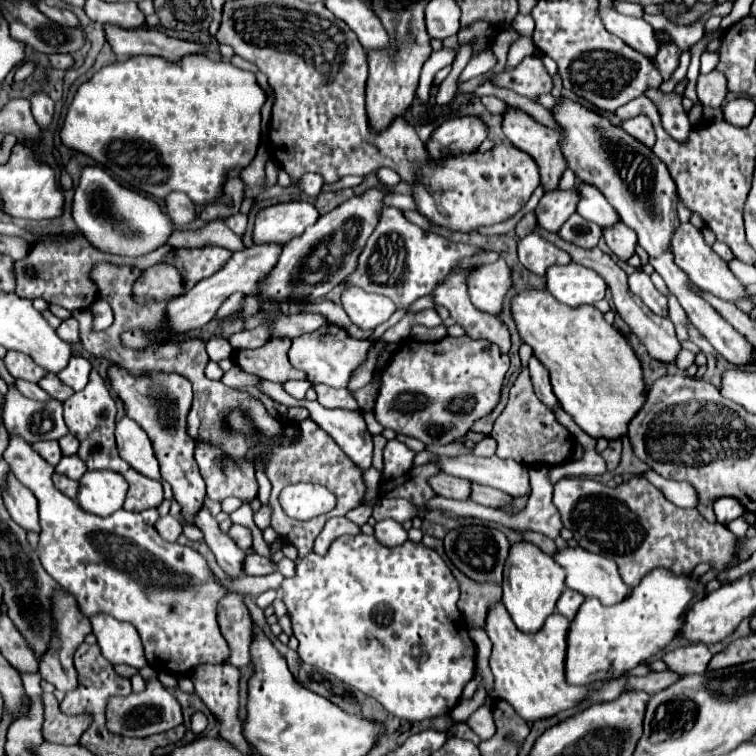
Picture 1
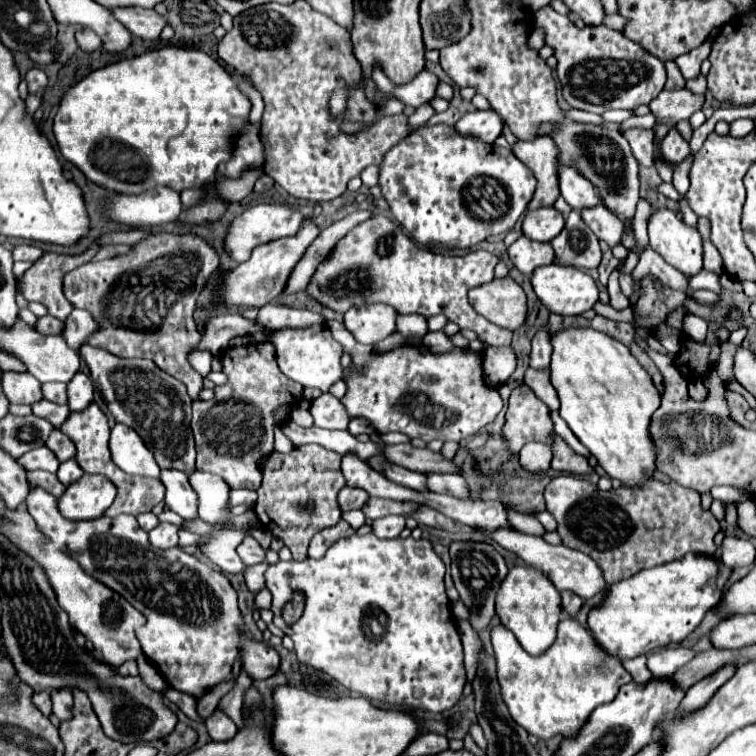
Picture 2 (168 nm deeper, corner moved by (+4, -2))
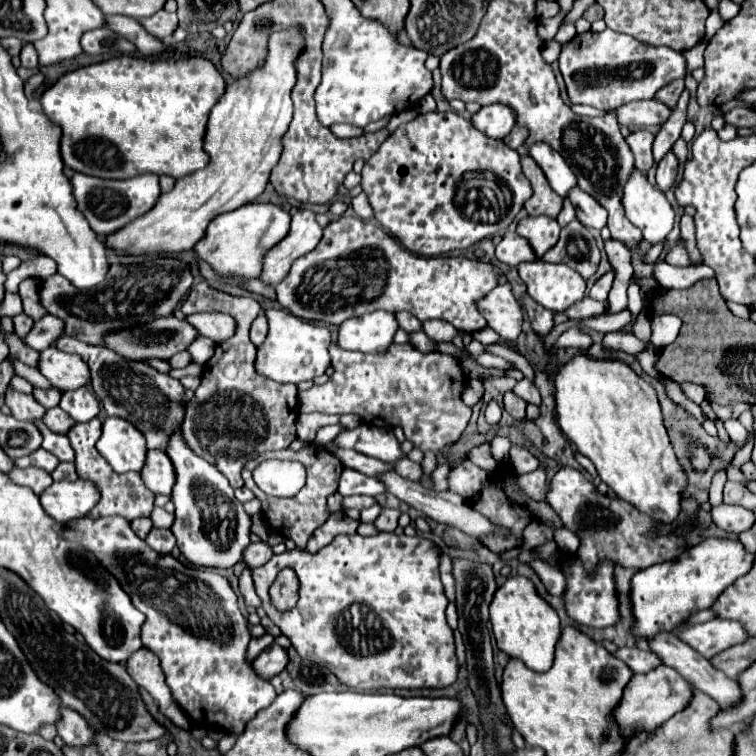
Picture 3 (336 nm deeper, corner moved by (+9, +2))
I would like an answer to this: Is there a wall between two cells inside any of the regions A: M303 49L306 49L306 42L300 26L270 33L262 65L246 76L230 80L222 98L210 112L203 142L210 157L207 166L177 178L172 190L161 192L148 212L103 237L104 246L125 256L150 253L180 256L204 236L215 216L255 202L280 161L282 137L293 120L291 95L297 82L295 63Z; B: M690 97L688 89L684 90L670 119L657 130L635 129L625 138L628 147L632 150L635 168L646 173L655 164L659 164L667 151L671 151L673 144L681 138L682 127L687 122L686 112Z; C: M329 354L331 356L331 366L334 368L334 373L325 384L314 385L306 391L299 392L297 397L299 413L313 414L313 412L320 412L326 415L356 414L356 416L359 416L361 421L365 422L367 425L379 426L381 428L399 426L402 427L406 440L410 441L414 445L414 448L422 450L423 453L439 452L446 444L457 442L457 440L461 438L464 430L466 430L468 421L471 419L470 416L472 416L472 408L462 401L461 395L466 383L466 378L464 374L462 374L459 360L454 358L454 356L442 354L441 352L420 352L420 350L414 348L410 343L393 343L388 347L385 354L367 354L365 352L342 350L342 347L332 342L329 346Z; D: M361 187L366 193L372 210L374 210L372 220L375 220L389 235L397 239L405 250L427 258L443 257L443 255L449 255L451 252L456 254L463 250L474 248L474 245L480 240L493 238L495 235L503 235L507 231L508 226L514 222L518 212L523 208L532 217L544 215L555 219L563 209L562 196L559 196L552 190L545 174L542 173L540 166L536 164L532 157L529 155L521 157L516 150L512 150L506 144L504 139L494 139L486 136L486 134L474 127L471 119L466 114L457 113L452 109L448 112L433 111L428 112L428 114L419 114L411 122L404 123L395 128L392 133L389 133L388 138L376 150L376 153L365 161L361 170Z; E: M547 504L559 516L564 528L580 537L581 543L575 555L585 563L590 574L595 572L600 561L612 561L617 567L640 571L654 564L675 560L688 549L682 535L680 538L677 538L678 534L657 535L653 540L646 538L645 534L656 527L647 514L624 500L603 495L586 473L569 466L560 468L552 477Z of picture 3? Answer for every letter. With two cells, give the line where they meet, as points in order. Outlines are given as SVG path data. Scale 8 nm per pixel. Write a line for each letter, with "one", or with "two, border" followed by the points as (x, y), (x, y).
A: one
B: two, border (656, 130), (655, 138), (652, 142), (652, 156), (655, 163)
C: one
D: two, border (521, 157), (520, 165), (522, 172), (532, 190), (523, 207)
E: one

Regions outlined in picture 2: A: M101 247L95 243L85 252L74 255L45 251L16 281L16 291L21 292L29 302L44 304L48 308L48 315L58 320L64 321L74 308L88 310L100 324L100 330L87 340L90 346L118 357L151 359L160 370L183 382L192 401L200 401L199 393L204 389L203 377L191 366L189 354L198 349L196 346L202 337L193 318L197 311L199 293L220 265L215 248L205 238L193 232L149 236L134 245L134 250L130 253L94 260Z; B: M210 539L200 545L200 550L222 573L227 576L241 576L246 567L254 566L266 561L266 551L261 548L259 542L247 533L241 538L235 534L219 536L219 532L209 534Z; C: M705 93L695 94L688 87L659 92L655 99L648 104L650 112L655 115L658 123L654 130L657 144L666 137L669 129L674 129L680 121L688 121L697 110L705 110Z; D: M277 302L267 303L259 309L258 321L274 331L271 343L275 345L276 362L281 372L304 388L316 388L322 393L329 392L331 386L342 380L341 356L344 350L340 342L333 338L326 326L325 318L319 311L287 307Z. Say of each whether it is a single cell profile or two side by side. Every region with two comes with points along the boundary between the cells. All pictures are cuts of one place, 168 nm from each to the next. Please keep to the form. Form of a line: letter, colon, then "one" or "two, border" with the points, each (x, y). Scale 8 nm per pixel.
A: two, border (94, 260), (78, 265), (62, 278), (62, 292), (74, 307)
B: two, border (242, 541), (235, 550), (245, 567)
C: one
D: two, border (324, 324), (319, 323), (306, 327), (281, 327), (274, 331)

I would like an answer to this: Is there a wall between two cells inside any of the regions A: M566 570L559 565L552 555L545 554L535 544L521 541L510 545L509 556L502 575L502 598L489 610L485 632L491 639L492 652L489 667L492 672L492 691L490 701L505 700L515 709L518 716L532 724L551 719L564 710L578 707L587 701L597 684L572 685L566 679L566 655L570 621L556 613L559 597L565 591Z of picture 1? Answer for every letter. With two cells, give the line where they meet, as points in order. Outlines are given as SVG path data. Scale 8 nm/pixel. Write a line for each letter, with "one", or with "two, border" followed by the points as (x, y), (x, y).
A: two, border (501, 601), (514, 625), (526, 634), (535, 634), (542, 628), (546, 618), (555, 613)

